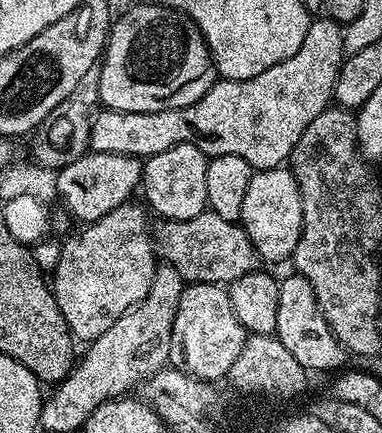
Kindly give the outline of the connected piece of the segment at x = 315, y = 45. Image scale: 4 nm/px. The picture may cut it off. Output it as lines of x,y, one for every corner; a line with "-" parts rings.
328,17
314,18
307,29
307,37
303,37
303,45
299,45
297,52
292,57
287,57
287,61
279,61
279,65
263,69
263,73
259,73
259,77
254,79
218,78
213,87
207,89
207,93
189,107
167,109
159,113
98,110
93,117
93,127
89,130
90,148
99,153
134,155
144,161
155,153
163,153
163,149
171,149
180,143
193,143
210,157
243,157
247,165
259,171
280,167
295,149
299,137
303,137
303,129
307,129
307,125
311,125
311,121
315,121
315,117
319,117
319,113
323,113
330,106
333,86
345,57
345,33
342,24

